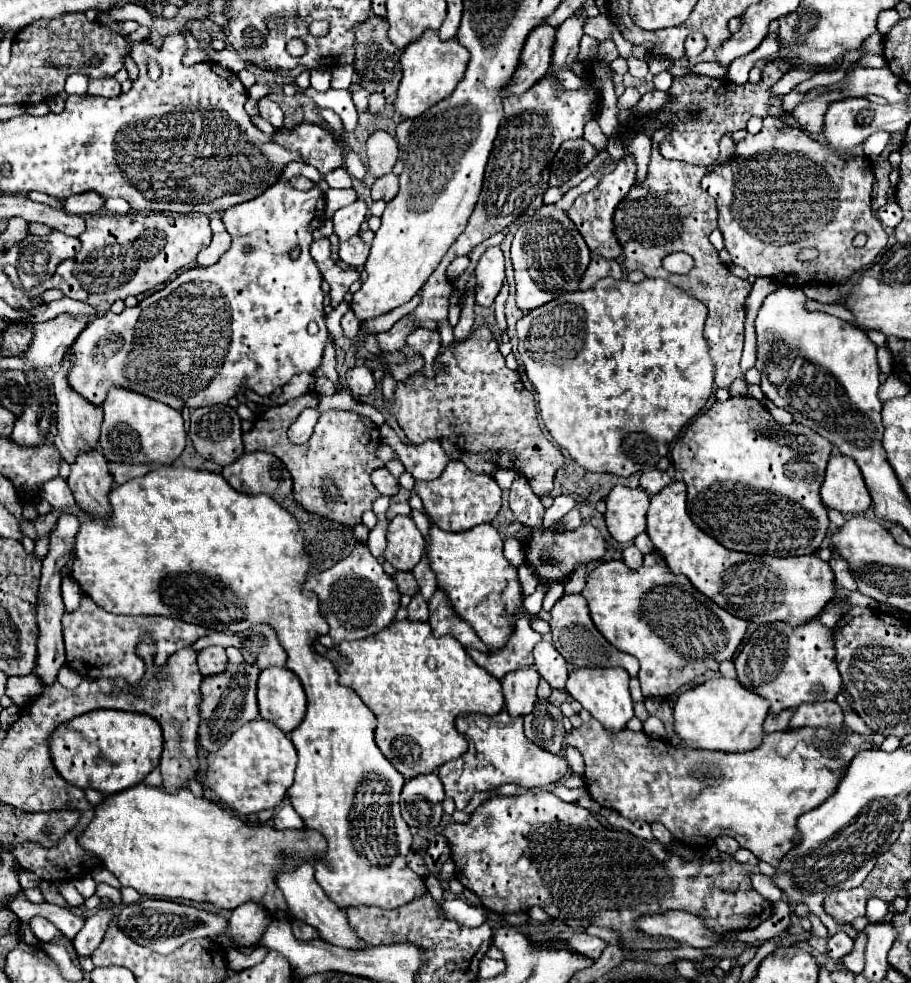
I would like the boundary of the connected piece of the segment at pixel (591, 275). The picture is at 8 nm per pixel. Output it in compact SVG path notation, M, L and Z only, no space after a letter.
M592 254L592 260L590 260L590 266L580 282L580 288L586 290L588 286L594 286L594 282L598 282L600 278L604 276L612 276L614 279L620 279L623 276L621 266L616 260L608 260L604 256L598 256L598 254Z

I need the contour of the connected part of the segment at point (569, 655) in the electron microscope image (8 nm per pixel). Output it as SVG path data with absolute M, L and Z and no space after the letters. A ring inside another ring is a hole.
M572 594L572 596L562 596L554 608L552 608L552 616L550 616L550 628L552 628L552 638L554 638L554 646L556 650L566 658L568 664L578 666L586 666L586 668L614 668L620 666L624 670L628 670L630 676L638 674L638 660L630 654L620 652L618 648L614 648L594 626L590 614L588 614L588 604L580 594Z

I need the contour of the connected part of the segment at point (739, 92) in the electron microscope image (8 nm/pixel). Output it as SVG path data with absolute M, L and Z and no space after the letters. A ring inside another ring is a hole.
M770 62L764 72L762 72L762 80L758 84L746 84L746 86L736 86L732 84L730 80L716 80L716 78L708 78L708 76L682 76L682 78L674 78L674 84L670 86L668 94L672 96L672 106L668 106L668 110L672 108L692 108L694 104L700 104L700 122L702 126L714 126L714 140L718 142L724 134L734 134L736 130L742 130L746 128L746 122L752 118L752 116L786 116L786 112L782 110L782 98L776 98L770 94L770 86L790 70L792 66L786 64L786 62Z

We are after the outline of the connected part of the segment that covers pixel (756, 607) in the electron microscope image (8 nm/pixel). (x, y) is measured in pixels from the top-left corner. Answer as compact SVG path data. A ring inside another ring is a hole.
M678 480L650 498L646 522L646 532L670 572L688 576L696 590L734 616L758 624L788 622L790 626L798 626L818 616L824 604L834 598L834 574L816 554L790 558L752 556L726 550L704 534L688 516L686 486Z

